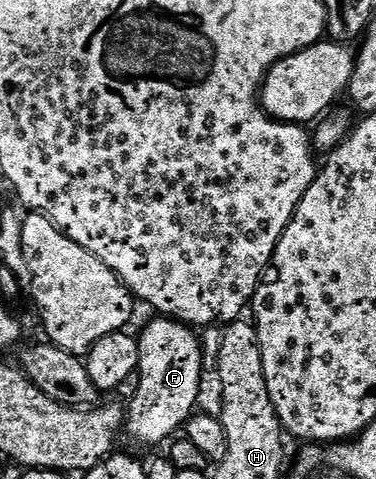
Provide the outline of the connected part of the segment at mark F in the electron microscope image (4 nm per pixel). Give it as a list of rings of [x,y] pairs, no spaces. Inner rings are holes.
[[[158,315],[153,319],[155,321],[148,322],[142,333],[137,334],[140,391],[129,398],[128,412],[124,417],[124,433],[138,445],[165,446],[175,436],[173,433],[177,429],[179,432],[199,408],[204,341],[194,334],[197,332],[191,326],[183,325],[172,317]]]

